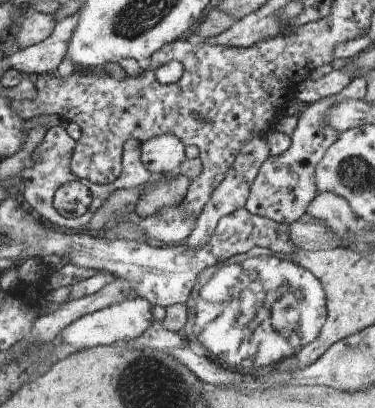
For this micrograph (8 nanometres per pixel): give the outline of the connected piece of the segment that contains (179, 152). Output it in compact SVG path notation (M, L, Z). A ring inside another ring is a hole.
M158 135L142 144L142 160L144 167L153 176L177 172L186 159L186 147L174 135Z

